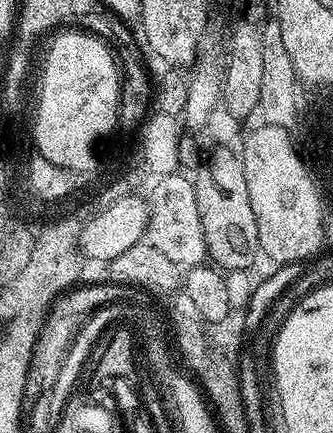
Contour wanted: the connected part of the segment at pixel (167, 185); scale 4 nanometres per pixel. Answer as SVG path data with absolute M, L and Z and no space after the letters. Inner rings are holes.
M174 173L162 176L156 183L159 184L149 194L146 242L151 243L153 249L161 249L161 253L165 253L165 257L169 257L169 261L173 261L180 269L200 266L208 258L208 254L207 246L203 243L203 230L199 228L194 182L188 176L186 179L181 173Z

